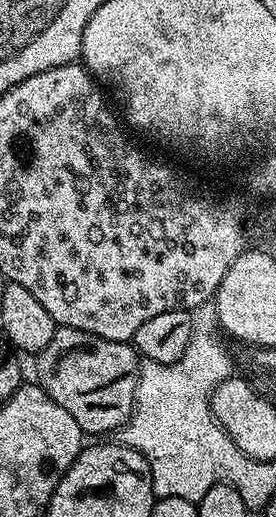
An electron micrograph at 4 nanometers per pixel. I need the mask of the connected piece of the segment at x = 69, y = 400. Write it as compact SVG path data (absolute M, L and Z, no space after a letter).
M57 328L54 339L35 358L36 377L40 388L74 415L74 423L85 434L112 433L124 428L136 401L136 384L140 362L135 348L127 341L111 341L77 329Z

